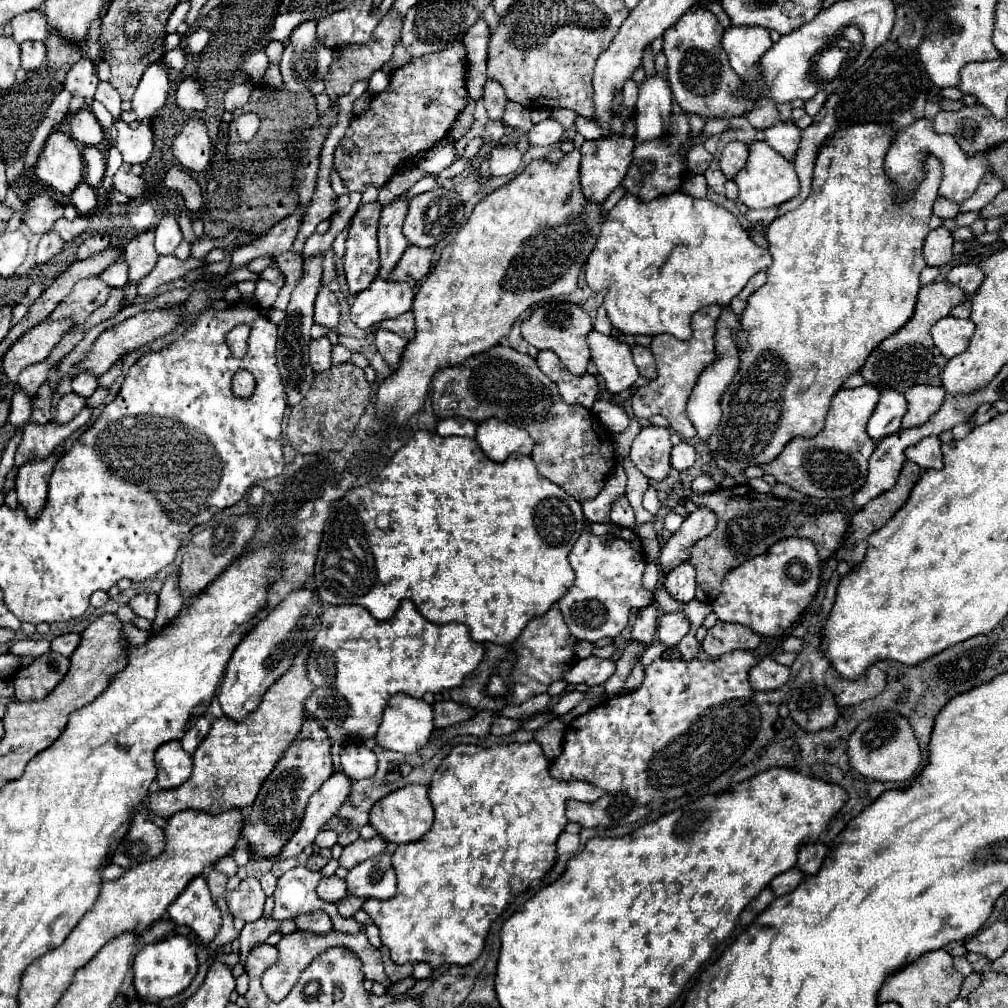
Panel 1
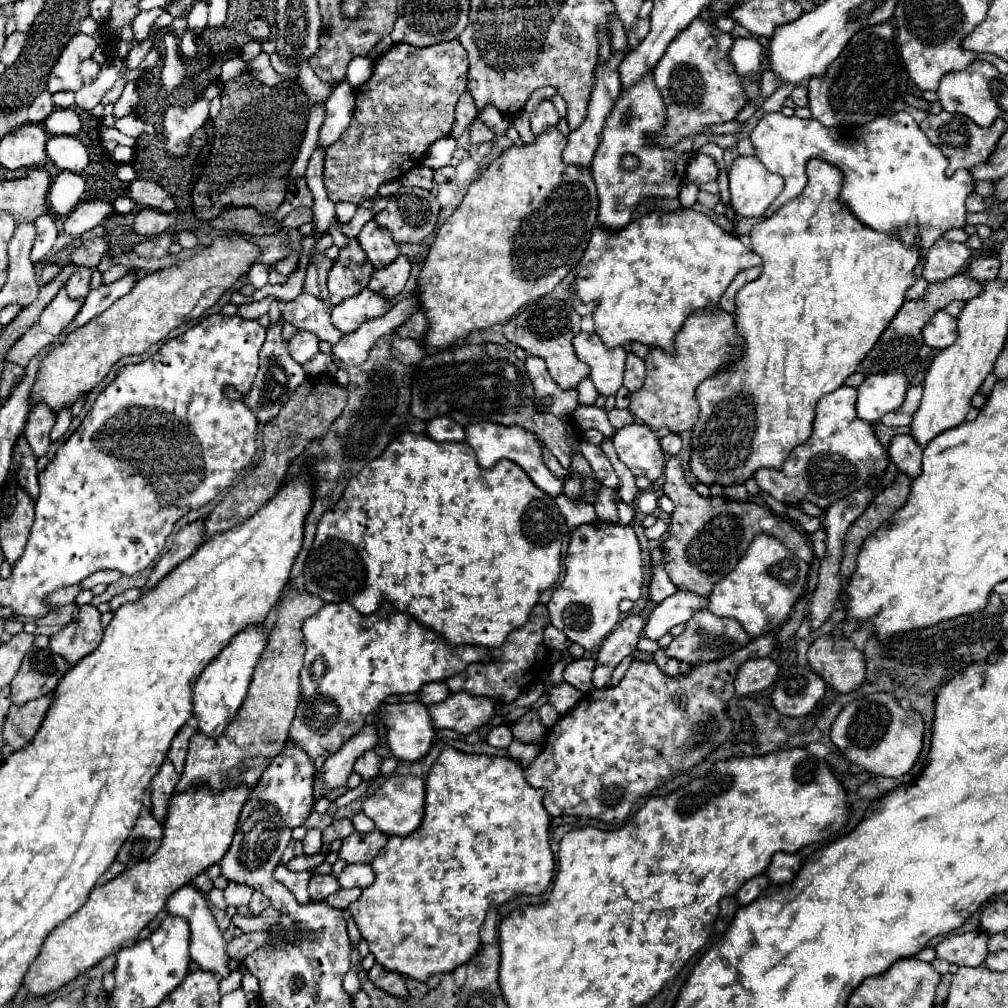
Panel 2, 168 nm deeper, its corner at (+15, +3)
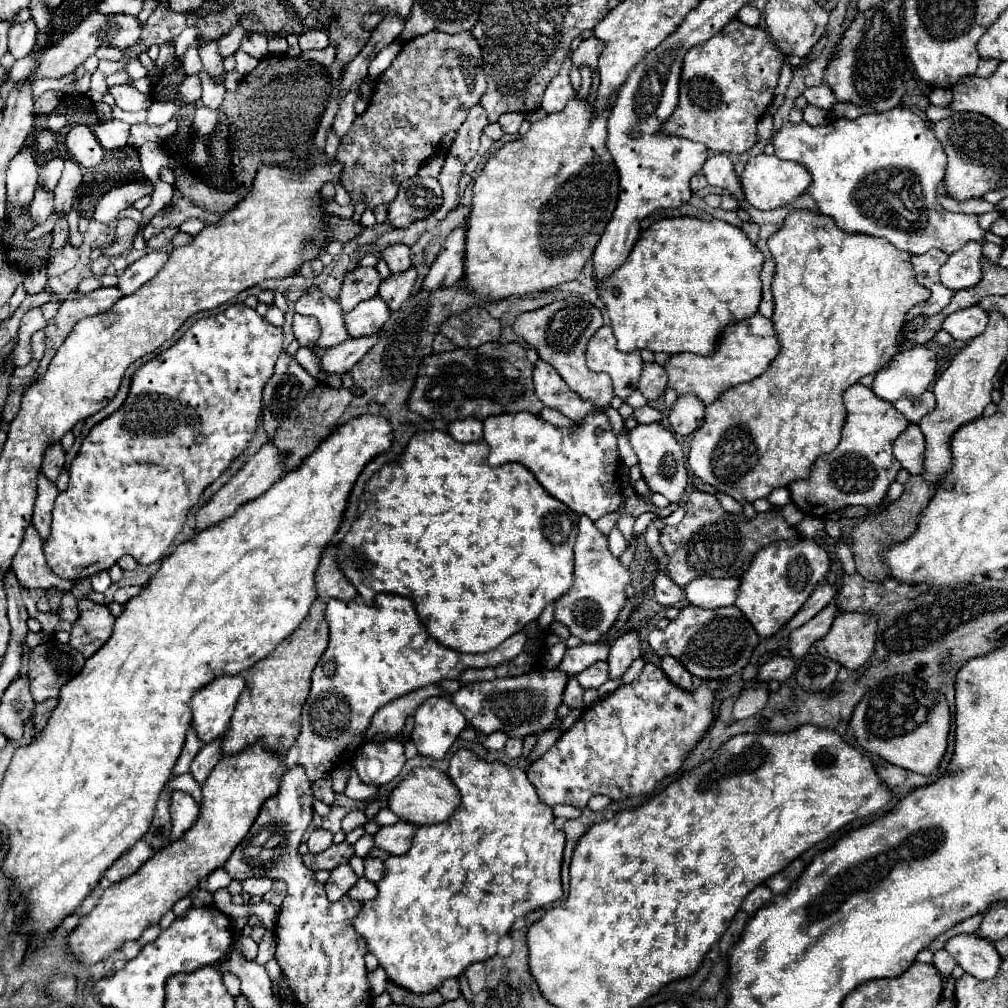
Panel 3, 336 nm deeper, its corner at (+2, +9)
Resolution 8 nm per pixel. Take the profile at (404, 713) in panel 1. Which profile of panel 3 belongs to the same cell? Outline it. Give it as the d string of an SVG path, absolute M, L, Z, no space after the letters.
M428 697L414 713L410 741L416 745L420 755L442 759L464 727L464 715L448 697Z

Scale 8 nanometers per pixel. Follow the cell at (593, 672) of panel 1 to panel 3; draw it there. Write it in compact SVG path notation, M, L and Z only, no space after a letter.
M598 661L598 663L590 665L588 669L584 669L582 673L578 673L576 679L584 689L598 689L608 679L608 663Z

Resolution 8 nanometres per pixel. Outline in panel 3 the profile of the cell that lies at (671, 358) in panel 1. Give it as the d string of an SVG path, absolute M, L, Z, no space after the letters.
M754 313L750 319L742 319L732 325L726 325L720 341L716 343L714 353L706 357L696 353L670 355L668 361L664 363L664 369L668 373L666 389L674 389L678 395L694 393L704 403L704 407L708 407L716 397L720 397L724 389L752 381L754 377L762 375L768 369L770 359L778 355L778 349L780 345L772 321L760 313Z

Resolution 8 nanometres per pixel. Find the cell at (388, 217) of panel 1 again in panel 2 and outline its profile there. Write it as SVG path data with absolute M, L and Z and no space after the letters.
M369 221L361 229L357 241L375 269L383 269L399 257L399 247L395 247L389 231L383 231L383 227L379 227L375 221Z

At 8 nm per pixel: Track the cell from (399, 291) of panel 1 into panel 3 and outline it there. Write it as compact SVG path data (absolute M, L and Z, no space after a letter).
M378 295L358 303L352 311L344 315L350 337L362 337L380 331L382 325L388 321L388 317L390 317L390 309Z

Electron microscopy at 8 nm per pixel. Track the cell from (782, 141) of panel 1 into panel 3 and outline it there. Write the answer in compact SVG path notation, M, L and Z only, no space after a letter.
M896 107L886 113L860 115L858 119L838 119L816 127L808 125L806 121L788 121L774 135L772 143L780 159L792 159L810 171L812 183L806 193L816 201L818 209L832 217L842 229L884 237L894 247L912 255L922 255L934 247L942 249L944 253L952 253L958 251L966 241L984 243L986 231L978 225L978 215L952 213L940 205L936 189L938 183L944 181L946 173L944 147L934 137L932 129L926 127L926 121L906 107Z

